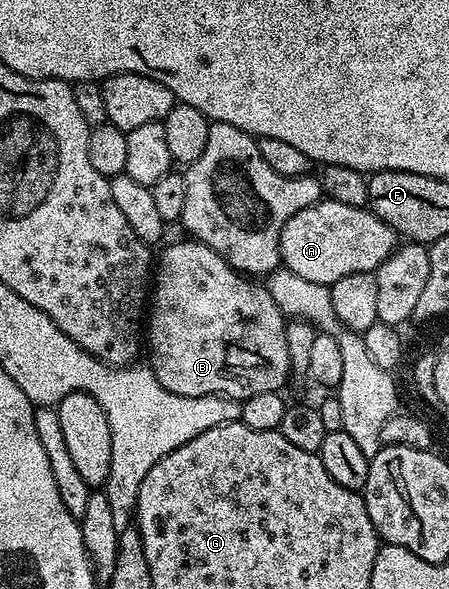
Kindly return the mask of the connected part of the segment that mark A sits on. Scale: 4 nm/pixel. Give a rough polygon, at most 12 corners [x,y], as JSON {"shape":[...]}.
{"shape":[[321,200],[286,220],[283,269],[331,288],[373,273],[396,231]]}

